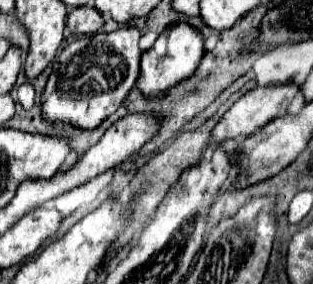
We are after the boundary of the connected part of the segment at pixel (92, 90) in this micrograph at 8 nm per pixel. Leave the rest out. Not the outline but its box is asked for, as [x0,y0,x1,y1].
[42,25,140,129]

